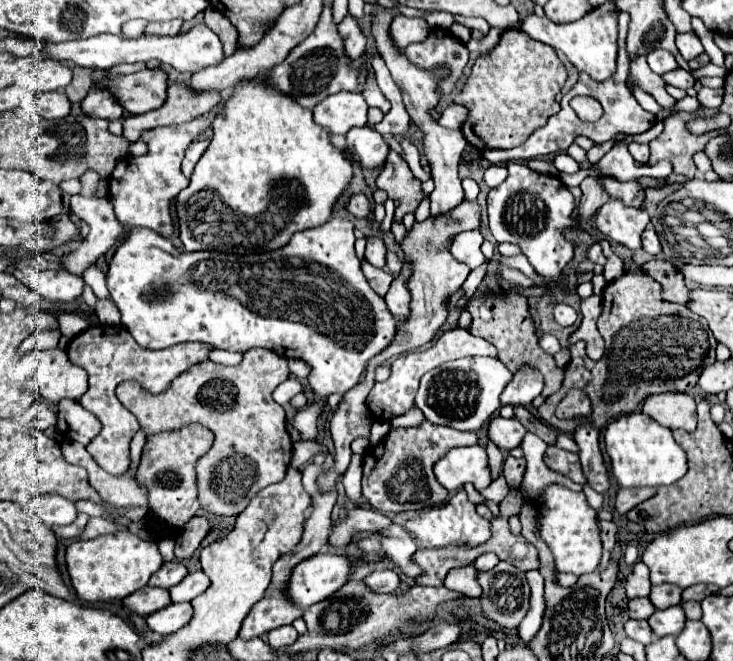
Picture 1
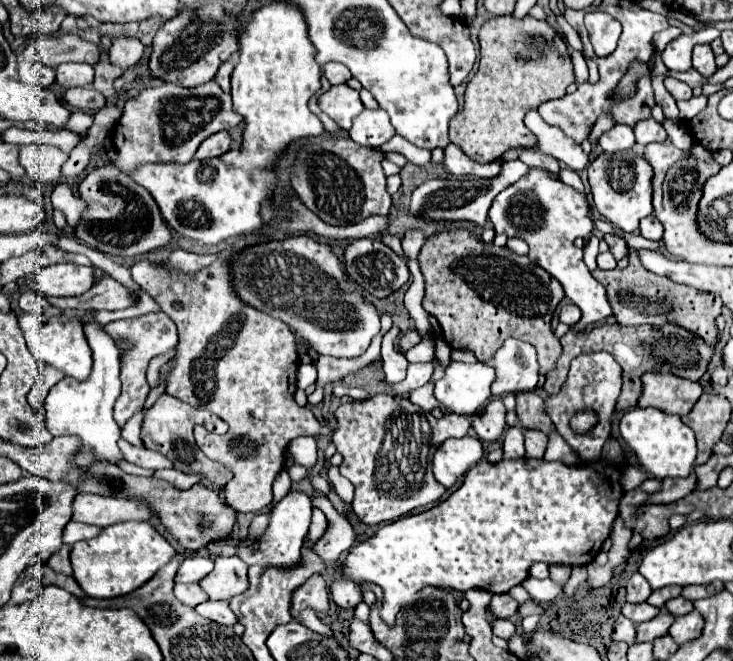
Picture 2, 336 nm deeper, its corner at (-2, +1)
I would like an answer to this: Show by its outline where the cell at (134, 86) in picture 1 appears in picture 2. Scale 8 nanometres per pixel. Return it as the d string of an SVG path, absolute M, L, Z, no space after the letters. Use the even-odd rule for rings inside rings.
M220 3L184 7L164 23L154 35L150 73L162 81L172 81L182 87L196 87L214 79L218 67L238 51L236 33L232 33L232 13L226 13Z

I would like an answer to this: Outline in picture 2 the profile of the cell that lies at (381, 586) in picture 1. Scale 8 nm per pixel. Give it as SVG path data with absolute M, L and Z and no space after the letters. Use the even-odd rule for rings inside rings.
M334 579L330 583L330 595L332 601L342 609L352 609L356 607L358 601L362 601L360 587L354 581L344 581L344 579Z

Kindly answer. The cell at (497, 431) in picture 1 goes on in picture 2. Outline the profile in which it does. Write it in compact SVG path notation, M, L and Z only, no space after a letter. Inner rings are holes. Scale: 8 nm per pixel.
M492 399L484 409L472 415L472 427L482 441L496 441L506 427L506 409L502 399Z

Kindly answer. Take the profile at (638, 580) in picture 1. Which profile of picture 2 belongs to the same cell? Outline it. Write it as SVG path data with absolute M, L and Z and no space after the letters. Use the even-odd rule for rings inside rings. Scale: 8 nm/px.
M634 573L626 585L626 591L628 591L628 595L626 595L628 603L644 603L650 597L652 587L640 573Z

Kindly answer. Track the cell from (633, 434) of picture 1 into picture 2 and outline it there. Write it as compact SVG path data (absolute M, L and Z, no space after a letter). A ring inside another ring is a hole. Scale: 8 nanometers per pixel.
M634 407L624 413L620 433L628 447L634 451L638 463L652 477L688 477L696 459L696 439L688 425L678 415L668 415L656 407Z

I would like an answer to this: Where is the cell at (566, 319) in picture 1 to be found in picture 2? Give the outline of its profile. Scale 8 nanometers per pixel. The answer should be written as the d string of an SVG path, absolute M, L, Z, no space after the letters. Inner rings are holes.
M564 305L562 307L562 311L560 311L560 321L562 323L566 323L566 325L576 325L578 321L580 321L580 309L576 307L576 305Z

